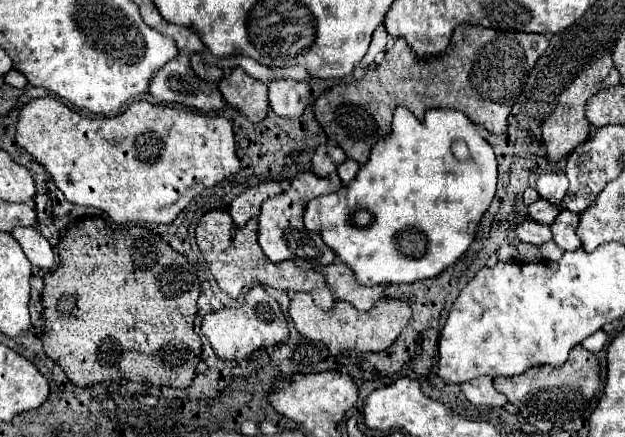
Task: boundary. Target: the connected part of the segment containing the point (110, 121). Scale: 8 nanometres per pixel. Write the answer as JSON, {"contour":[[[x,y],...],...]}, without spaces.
{"contour":[[[38,98],[32,100],[30,104],[26,104],[20,110],[20,118],[18,118],[18,130],[16,130],[16,142],[30,152],[36,162],[40,162],[48,174],[52,176],[54,184],[62,190],[62,194],[78,206],[92,206],[98,208],[102,212],[106,212],[116,224],[128,224],[128,222],[150,222],[150,224],[170,224],[176,220],[176,216],[190,204],[192,200],[192,192],[194,186],[204,186],[204,188],[212,188],[214,184],[222,182],[224,178],[236,174],[240,170],[240,160],[236,156],[236,142],[234,142],[234,132],[232,132],[232,124],[224,118],[224,116],[208,116],[208,114],[198,114],[198,112],[190,112],[190,110],[180,110],[180,108],[168,108],[168,106],[158,106],[158,104],[150,104],[146,100],[138,100],[134,104],[130,104],[130,108],[124,114],[118,116],[80,116],[78,112],[70,110],[68,106],[64,106],[62,102],[54,100],[54,98]]]}

